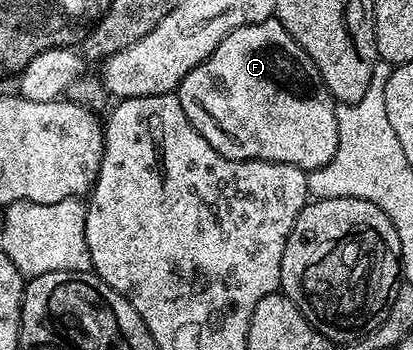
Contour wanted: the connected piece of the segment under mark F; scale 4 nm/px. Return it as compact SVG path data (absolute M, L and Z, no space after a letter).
M277 19L237 27L209 55L185 75L177 96L189 123L213 148L238 161L289 163L310 171L325 167L337 151L337 102L324 85L313 59L285 31Z

